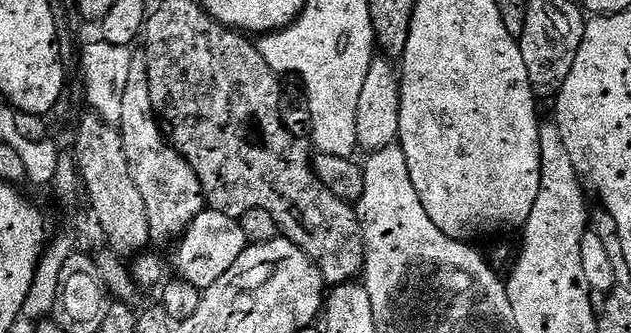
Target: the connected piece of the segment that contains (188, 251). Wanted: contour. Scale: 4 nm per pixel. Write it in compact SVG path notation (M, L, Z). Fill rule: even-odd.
M202 210L188 225L186 234L177 240L178 248L174 251L174 267L177 278L191 283L193 287L205 289L211 287L240 257L240 253L248 246L244 230L239 220L229 219L224 213Z

